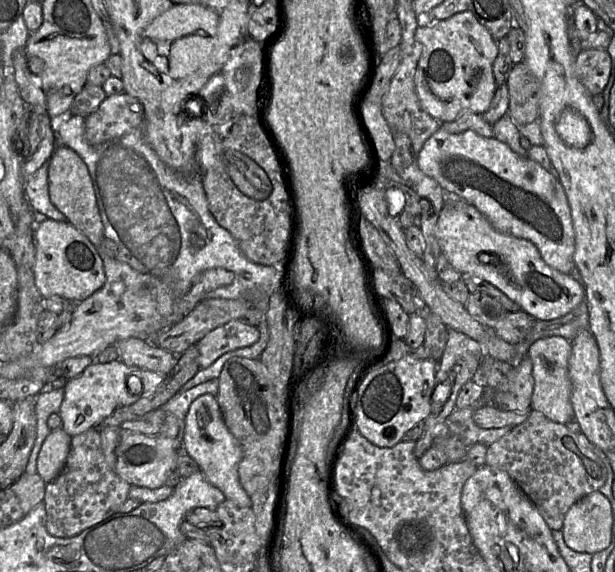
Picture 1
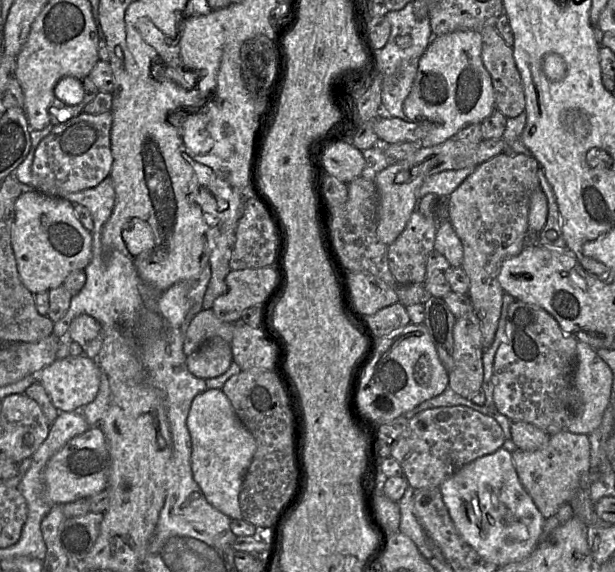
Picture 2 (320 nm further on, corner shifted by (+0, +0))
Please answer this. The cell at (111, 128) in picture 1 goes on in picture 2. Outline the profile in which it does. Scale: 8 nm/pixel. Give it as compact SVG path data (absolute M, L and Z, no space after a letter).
M110 111L93 115L86 112L53 129L38 144L31 166L31 186L35 191L52 197L65 198L70 193L96 187L110 175L113 156L111 152Z

